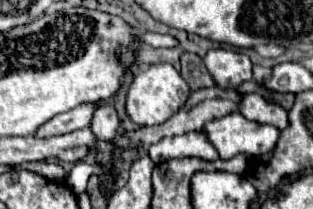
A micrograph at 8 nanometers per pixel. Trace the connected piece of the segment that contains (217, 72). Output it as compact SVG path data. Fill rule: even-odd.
M213 48L205 54L203 62L221 88L237 88L241 82L253 78L251 60L241 52Z

